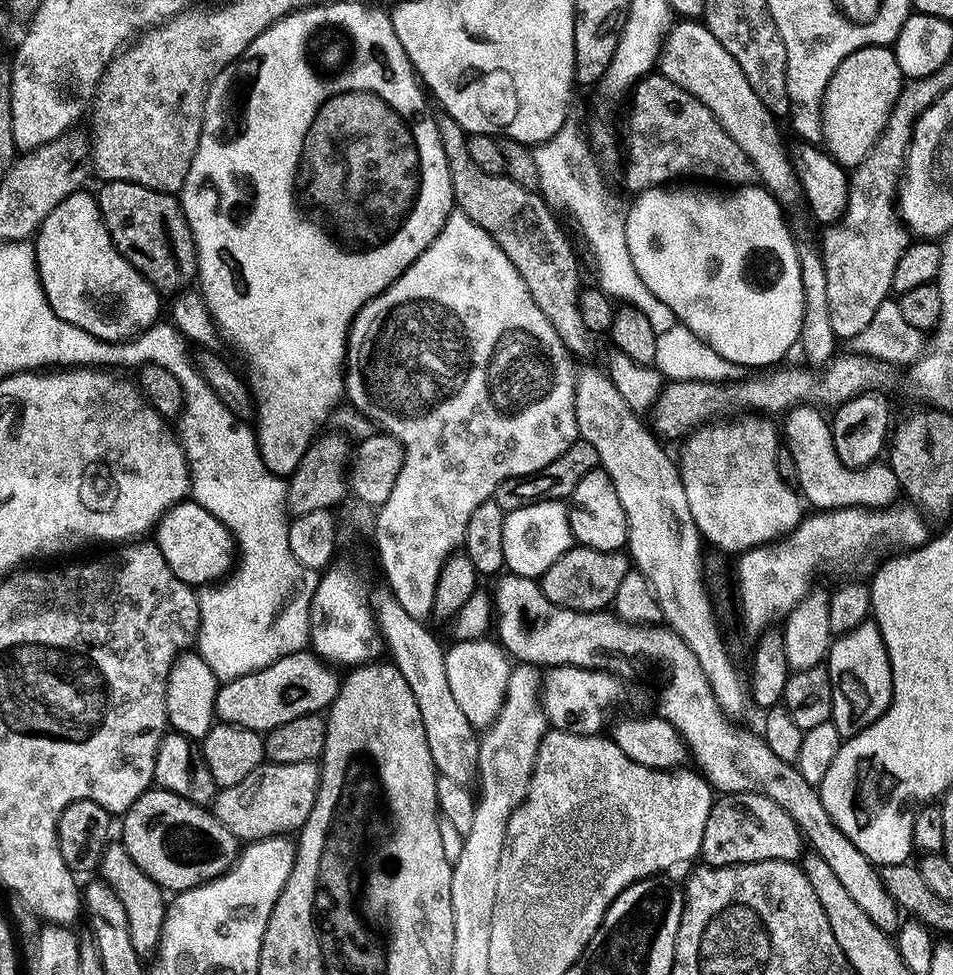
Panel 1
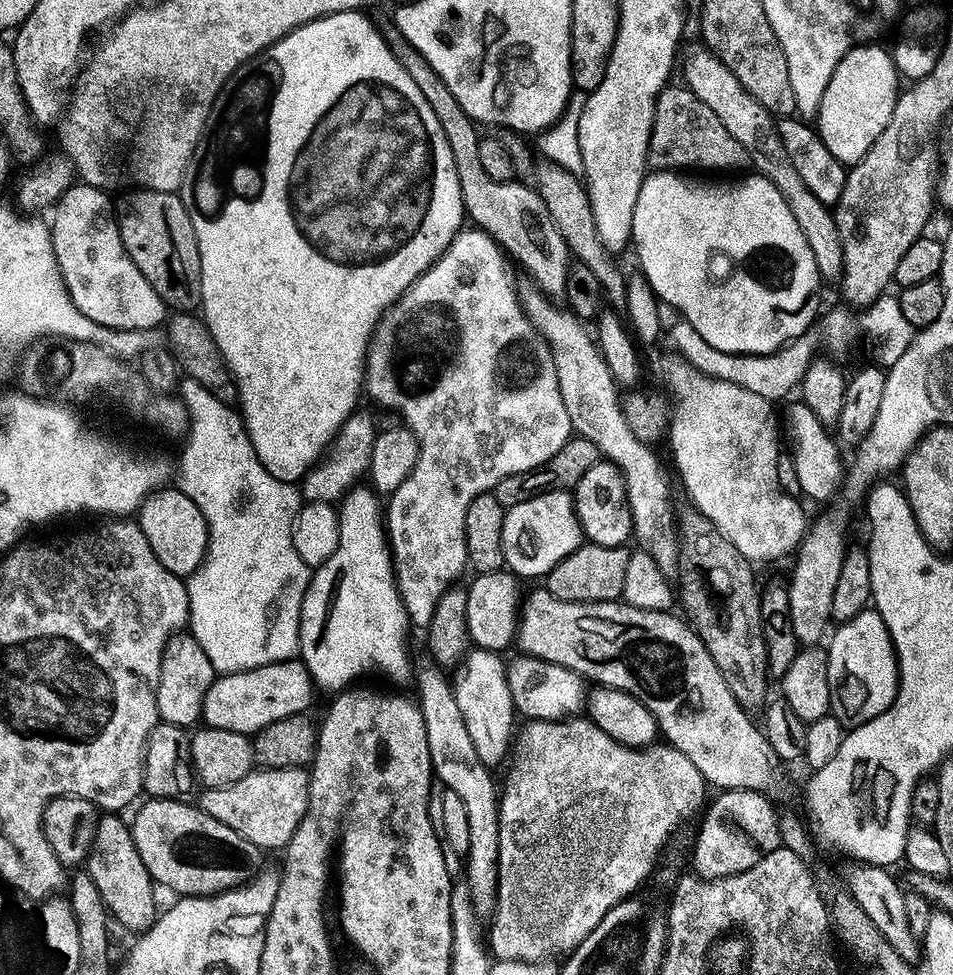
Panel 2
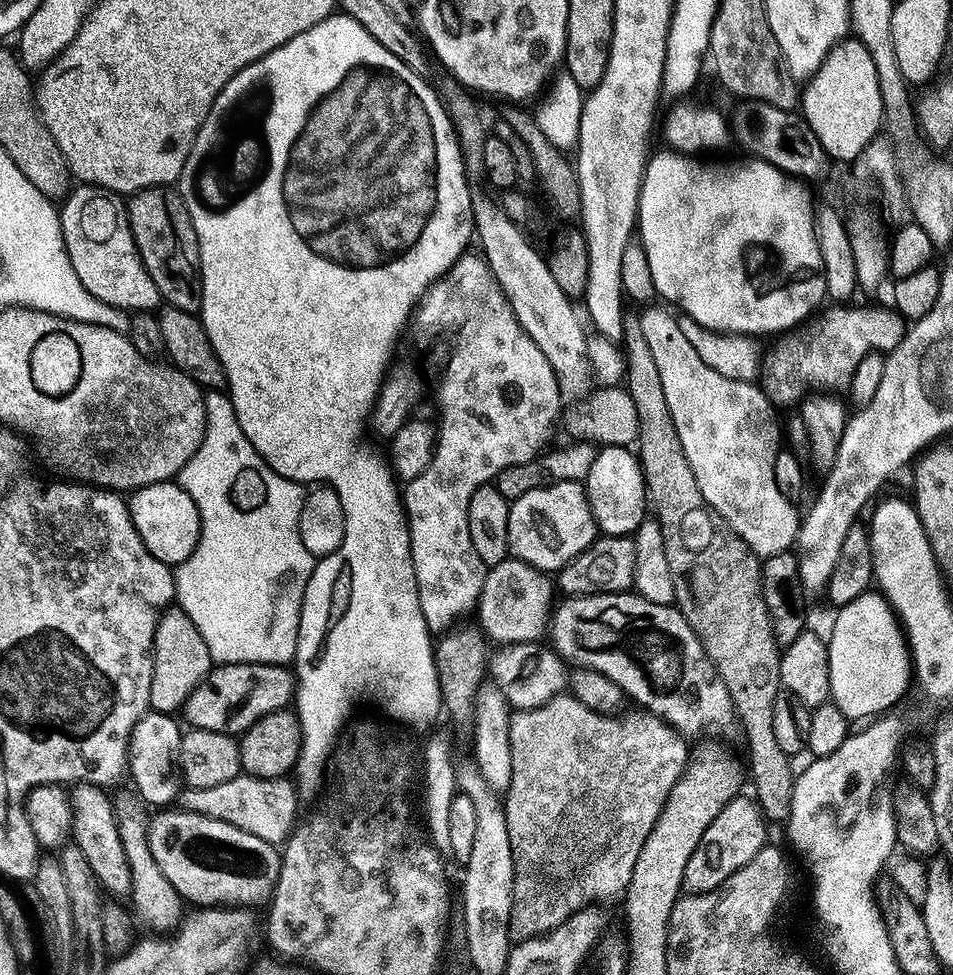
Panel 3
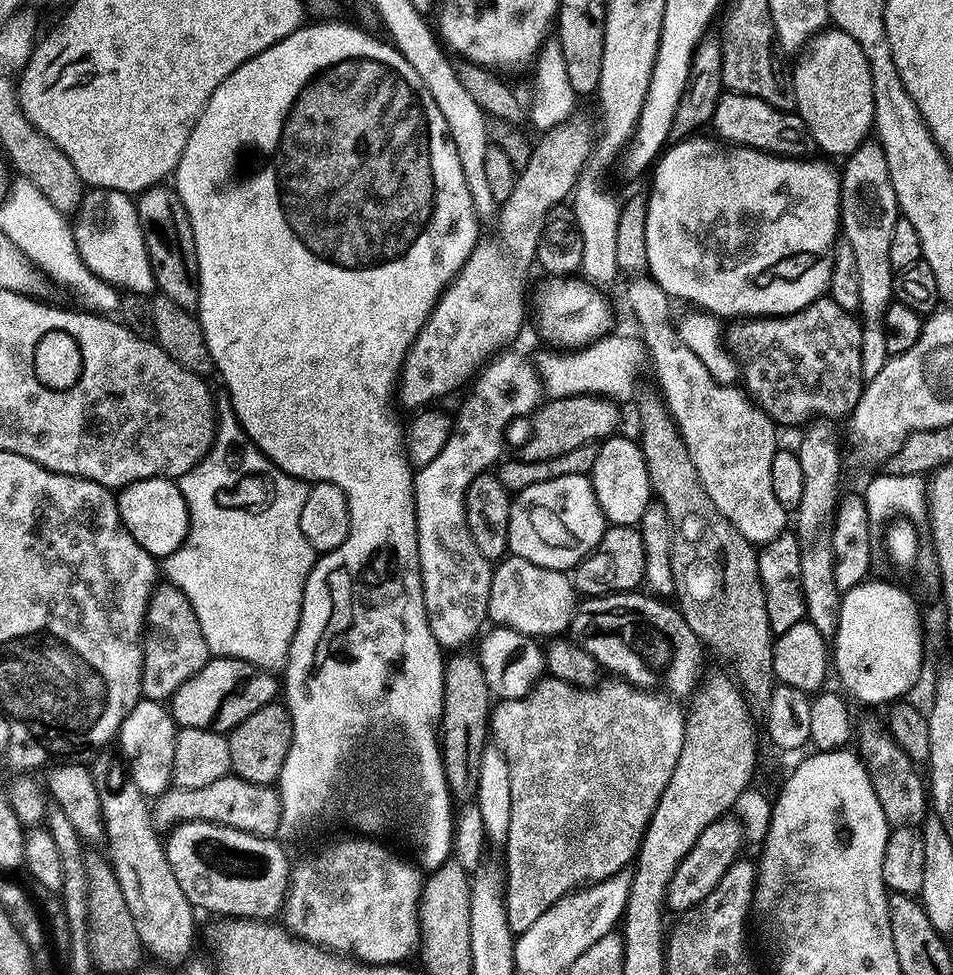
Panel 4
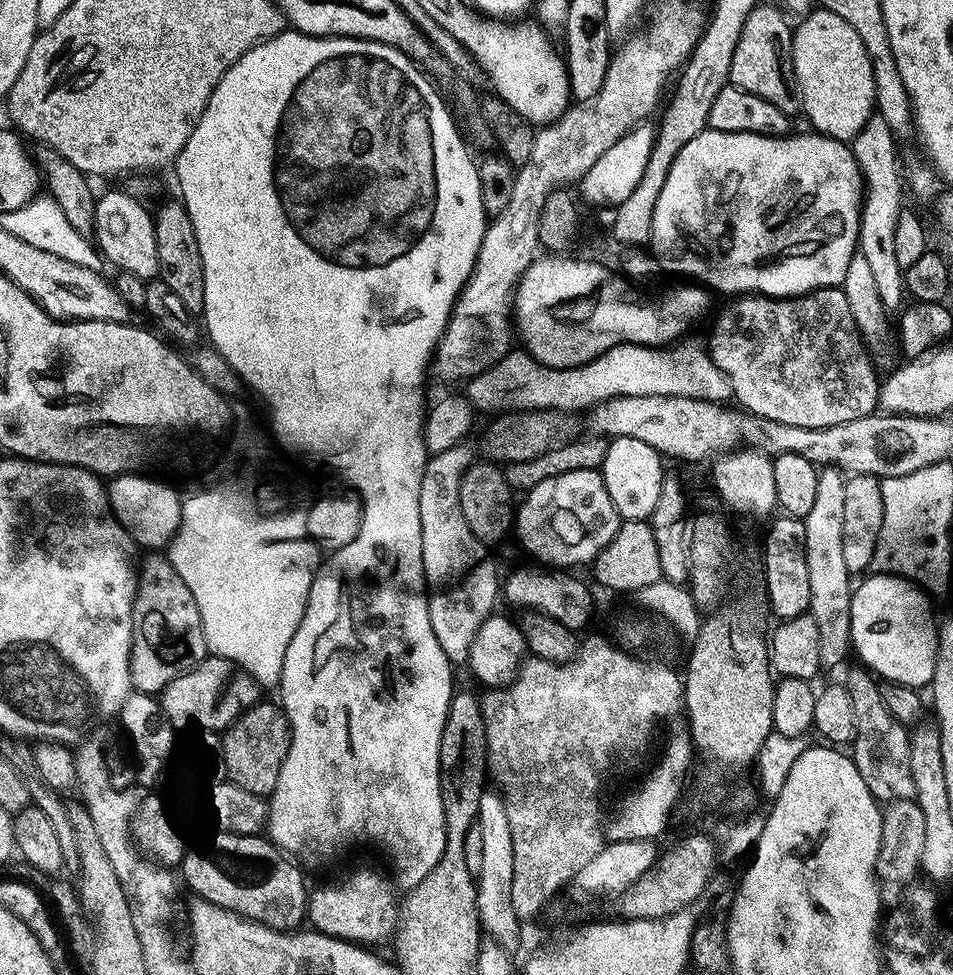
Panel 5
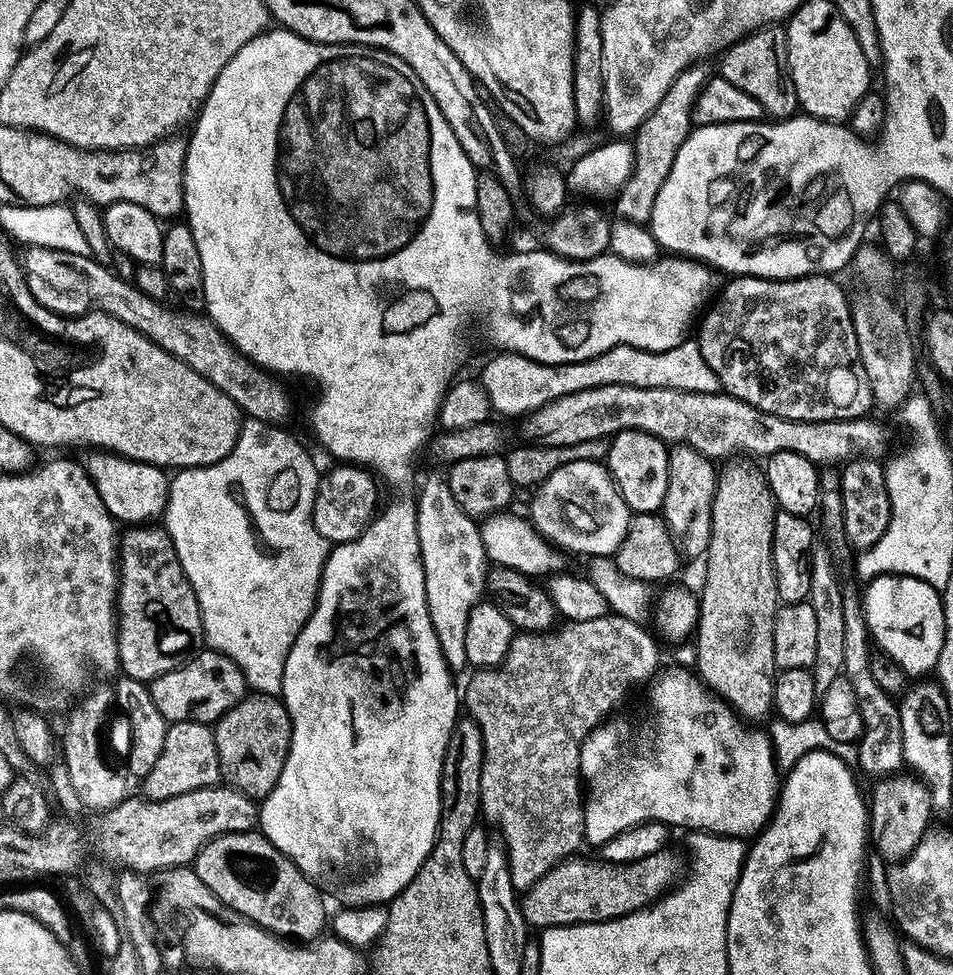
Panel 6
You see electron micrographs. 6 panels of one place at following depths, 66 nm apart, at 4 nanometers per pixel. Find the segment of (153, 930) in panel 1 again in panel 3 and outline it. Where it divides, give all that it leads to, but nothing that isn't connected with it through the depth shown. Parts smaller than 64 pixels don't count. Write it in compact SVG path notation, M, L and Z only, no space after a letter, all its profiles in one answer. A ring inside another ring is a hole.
M87 782L77 783L69 793L72 803L72 831L73 843L79 846L84 853L92 872L95 874L101 889L113 899L127 899L132 892L129 862L126 861L126 852L122 849L120 836L120 822L116 820L114 808L108 798L109 793Z

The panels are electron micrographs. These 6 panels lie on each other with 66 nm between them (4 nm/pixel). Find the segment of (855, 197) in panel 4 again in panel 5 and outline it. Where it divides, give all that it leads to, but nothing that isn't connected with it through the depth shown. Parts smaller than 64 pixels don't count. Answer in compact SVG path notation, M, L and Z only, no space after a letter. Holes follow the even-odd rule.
M874 112L860 128L859 133L850 142L855 161L858 162L862 184L862 199L859 220L859 238L857 249L869 263L874 284L878 289L884 307L892 312L901 307L904 297L903 271L895 261L894 225L902 210L902 184L896 158L895 133L892 133L886 120Z

